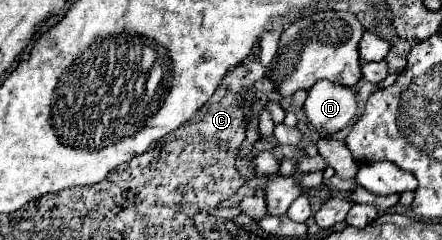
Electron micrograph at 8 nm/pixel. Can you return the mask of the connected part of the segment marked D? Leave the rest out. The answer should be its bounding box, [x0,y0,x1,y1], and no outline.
[304,81,358,135]

